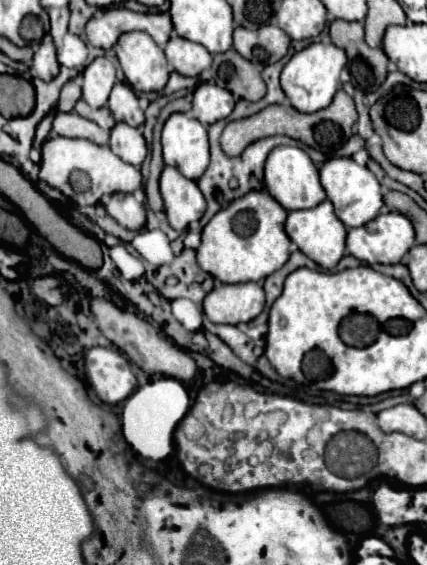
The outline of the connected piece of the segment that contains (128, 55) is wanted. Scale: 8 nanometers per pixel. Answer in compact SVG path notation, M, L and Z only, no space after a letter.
M124 33L114 51L134 91L162 91L170 74L176 72L148 33Z

